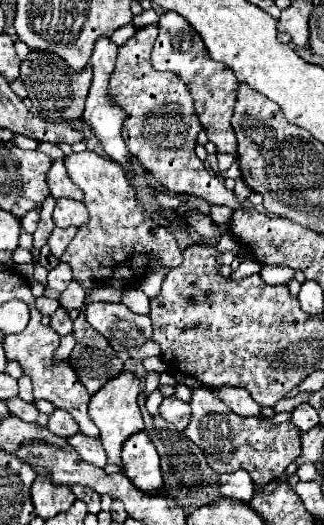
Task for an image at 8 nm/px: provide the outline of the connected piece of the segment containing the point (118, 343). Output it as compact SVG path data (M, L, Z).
M90 303L86 307L88 323L106 337L106 341L114 347L114 351L128 351L134 359L146 359L152 355L160 355L160 347L152 341L152 323L148 315L132 313L124 303Z

